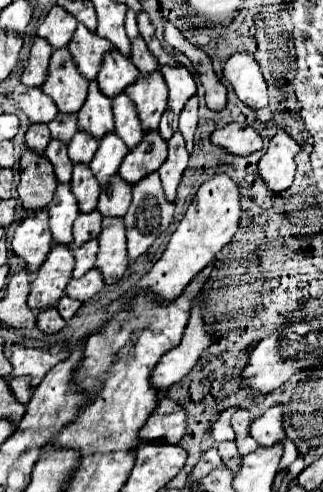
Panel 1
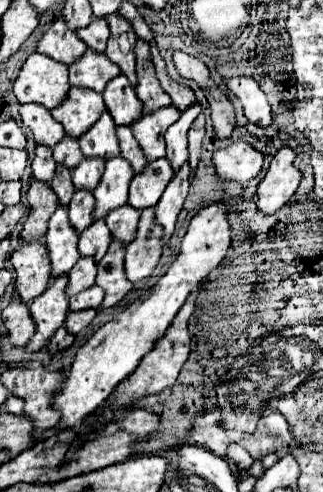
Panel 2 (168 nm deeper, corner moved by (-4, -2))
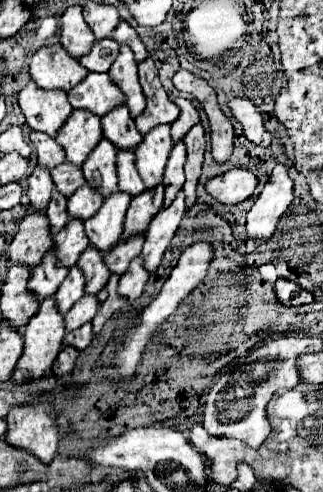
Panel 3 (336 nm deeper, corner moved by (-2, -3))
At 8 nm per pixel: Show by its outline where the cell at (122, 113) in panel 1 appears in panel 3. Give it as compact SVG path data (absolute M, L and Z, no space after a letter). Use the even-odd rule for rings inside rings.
M120 150L116 164L118 164L118 190L124 190L130 196L142 194L146 188L144 188L144 182L136 170L134 152Z

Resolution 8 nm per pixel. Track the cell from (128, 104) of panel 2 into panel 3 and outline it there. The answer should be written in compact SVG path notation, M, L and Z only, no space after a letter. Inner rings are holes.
M118 106L102 118L102 134L116 146L116 150L134 150L136 142L142 138L126 106Z

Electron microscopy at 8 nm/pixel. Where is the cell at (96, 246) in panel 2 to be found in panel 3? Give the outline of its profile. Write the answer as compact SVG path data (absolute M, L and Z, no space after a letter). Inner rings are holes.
M88 246L82 252L82 256L80 256L80 260L78 260L76 266L82 270L82 274L86 278L84 292L96 296L104 288L104 282L108 282L108 278L110 278L110 272L108 272L108 268L106 268L100 252L96 248Z

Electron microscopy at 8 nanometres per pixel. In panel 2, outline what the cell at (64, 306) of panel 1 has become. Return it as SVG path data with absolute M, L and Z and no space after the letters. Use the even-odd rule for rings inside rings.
M82 309L78 313L70 311L66 317L66 329L70 329L72 335L76 335L78 331L82 331L86 325L90 325L90 321L94 319L96 311L94 309Z

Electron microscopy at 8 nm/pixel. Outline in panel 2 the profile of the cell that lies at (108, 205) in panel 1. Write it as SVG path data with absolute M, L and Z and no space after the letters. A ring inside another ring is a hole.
M126 203L118 209L112 209L106 215L106 225L108 225L114 239L118 239L122 243L130 243L134 239L138 219L140 219L140 211Z

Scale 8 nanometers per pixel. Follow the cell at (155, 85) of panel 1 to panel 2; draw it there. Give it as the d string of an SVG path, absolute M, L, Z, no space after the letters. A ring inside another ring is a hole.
M168 105L166 109L156 109L154 113L142 113L142 117L134 121L132 125L134 137L138 139L148 161L166 155L164 133L172 123L178 121L178 117L180 117L178 109L174 109L174 105Z

